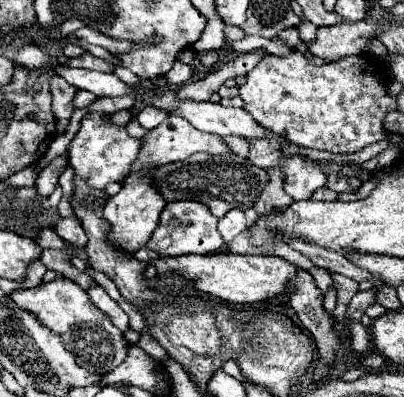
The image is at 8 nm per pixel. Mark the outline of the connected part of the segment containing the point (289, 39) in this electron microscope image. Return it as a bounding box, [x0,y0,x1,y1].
[276,26,302,50]

